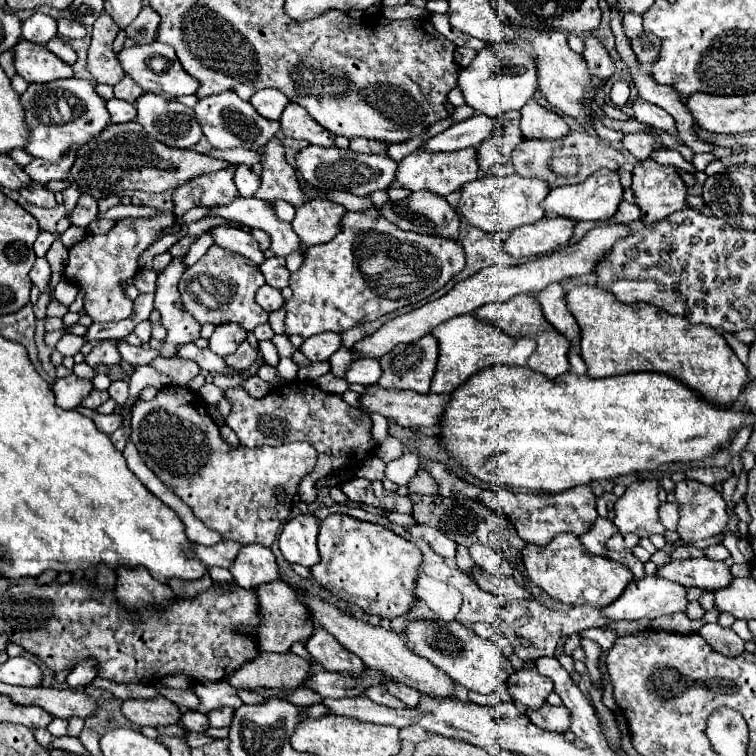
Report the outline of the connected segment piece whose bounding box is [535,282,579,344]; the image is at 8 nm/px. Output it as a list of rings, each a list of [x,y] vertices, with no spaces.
[[[561,282],[551,284],[535,294],[535,298],[543,306],[545,318],[559,330],[563,336],[567,336],[573,344],[579,344],[579,324],[575,316],[569,312],[565,302],[565,288]]]

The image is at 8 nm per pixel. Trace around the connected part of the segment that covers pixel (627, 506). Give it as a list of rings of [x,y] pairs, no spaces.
[[[635,480],[625,488],[625,494],[615,502],[615,526],[619,532],[633,532],[639,536],[651,536],[655,532],[663,534],[665,528],[659,522],[659,482],[657,480]]]

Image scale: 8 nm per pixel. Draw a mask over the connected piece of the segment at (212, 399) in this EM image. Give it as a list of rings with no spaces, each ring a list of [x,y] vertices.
[[[208,382],[198,390],[198,394],[207,405],[217,404],[221,398],[224,397],[224,393],[221,389],[216,387],[213,383]]]

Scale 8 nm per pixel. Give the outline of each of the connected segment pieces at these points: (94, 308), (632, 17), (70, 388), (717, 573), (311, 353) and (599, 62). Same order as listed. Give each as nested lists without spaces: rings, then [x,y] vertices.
[[[163,212],[153,218],[121,218],[111,232],[103,236],[87,234],[69,250],[65,276],[81,290],[85,290],[85,312],[93,318],[93,322],[117,322],[131,316],[133,302],[125,296],[119,282],[129,280],[137,274],[137,260],[143,250],[173,226],[175,216],[171,212]]]
[[[625,14],[623,18],[623,28],[627,32],[629,38],[635,38],[635,36],[641,36],[643,34],[643,16],[641,14]]]
[[[75,374],[71,376],[65,376],[65,378],[59,378],[55,384],[53,384],[53,392],[55,392],[55,402],[57,406],[65,408],[65,410],[73,410],[81,404],[81,400],[93,390],[93,384],[91,380],[85,380],[85,378],[79,378]]]
[[[709,558],[671,560],[663,568],[659,568],[659,576],[679,582],[683,586],[697,586],[709,590],[719,590],[733,582],[729,566],[725,562],[715,562]]]
[[[323,332],[313,338],[307,338],[301,346],[301,352],[307,356],[307,360],[329,360],[331,354],[341,346],[341,336],[335,332]]]
[[[593,34],[585,36],[583,42],[585,42],[585,50],[581,52],[581,56],[587,62],[589,74],[599,78],[601,84],[607,84],[609,78],[615,74],[615,64],[613,64],[611,54],[607,52],[607,48]]]

